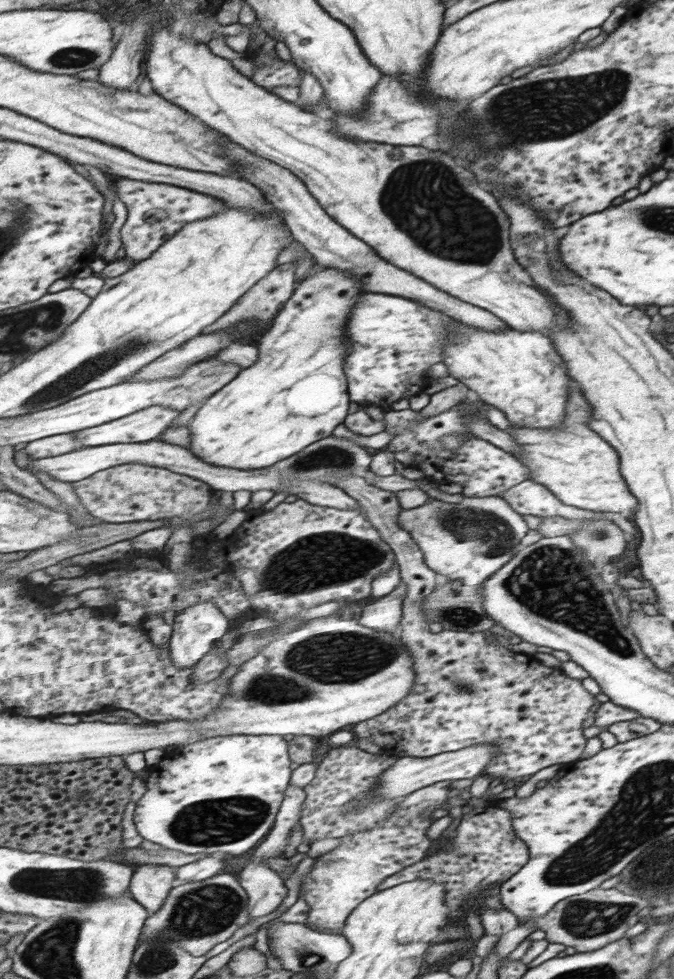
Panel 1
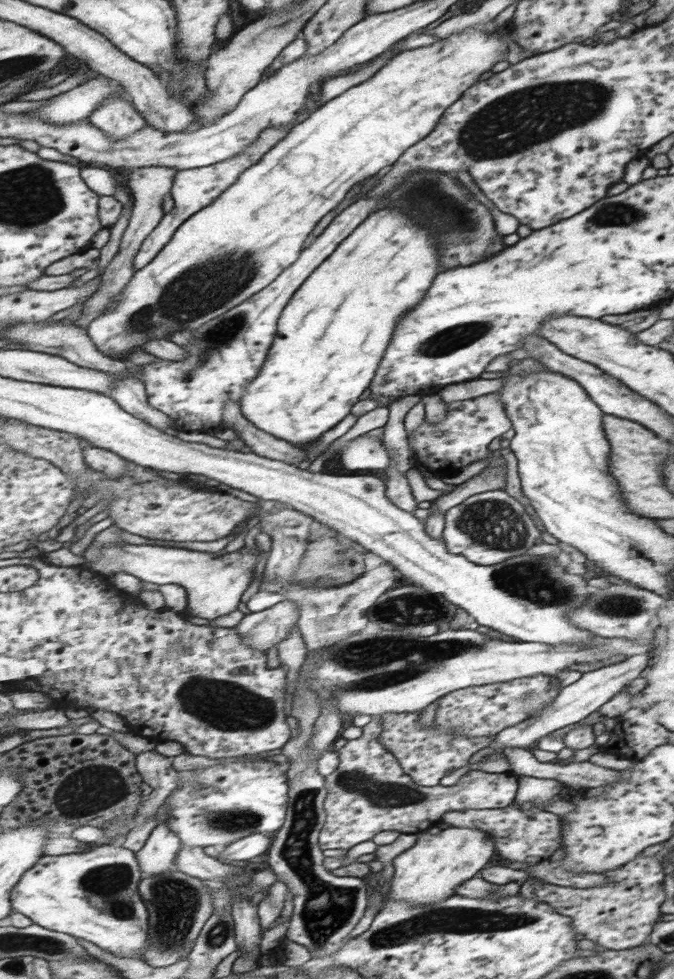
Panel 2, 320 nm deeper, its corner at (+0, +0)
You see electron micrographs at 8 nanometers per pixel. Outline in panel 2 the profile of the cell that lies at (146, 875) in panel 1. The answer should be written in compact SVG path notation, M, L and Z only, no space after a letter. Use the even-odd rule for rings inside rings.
M167 820L157 826L151 837L147 839L145 847L137 853L144 876L158 875L173 867L177 868L175 860L181 848L183 848L183 842L169 828Z

